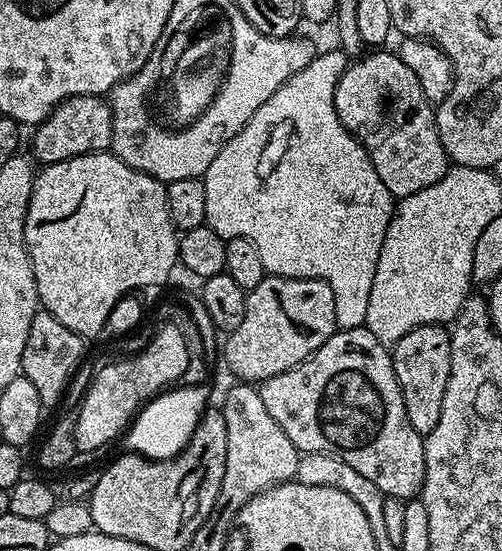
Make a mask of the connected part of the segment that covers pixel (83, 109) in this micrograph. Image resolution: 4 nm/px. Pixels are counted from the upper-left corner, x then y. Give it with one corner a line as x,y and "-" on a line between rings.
72,96
57,104
33,132
31,155
41,165
57,164
87,152
103,152
112,147
112,105
98,96

